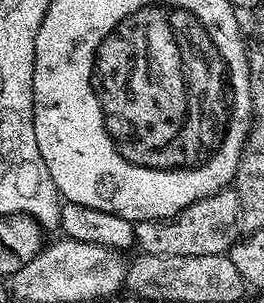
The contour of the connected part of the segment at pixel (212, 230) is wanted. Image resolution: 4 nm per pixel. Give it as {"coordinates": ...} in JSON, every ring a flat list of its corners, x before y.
{"coordinates":[[225,188,182,208,172,218,135,223,140,254,154,256,210,256,228,252,238,238,240,201,235,189]]}

